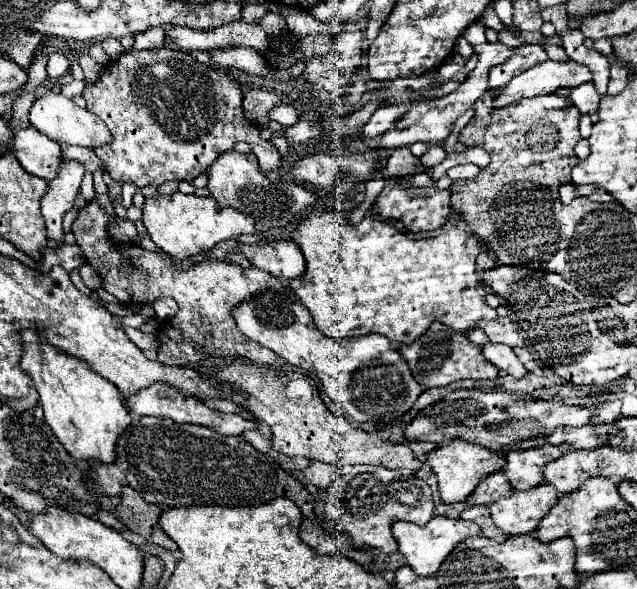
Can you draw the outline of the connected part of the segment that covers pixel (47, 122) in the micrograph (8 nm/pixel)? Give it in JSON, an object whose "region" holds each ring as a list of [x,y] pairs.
{"region":[[[49,90],[45,92],[45,96],[35,100],[35,104],[31,106],[31,126],[35,126],[39,132],[59,142],[61,146],[75,144],[85,148],[97,148],[111,140],[109,130],[101,118],[93,116],[93,112],[89,112],[87,108],[75,106],[75,102],[71,98],[65,98],[59,90]]]}

